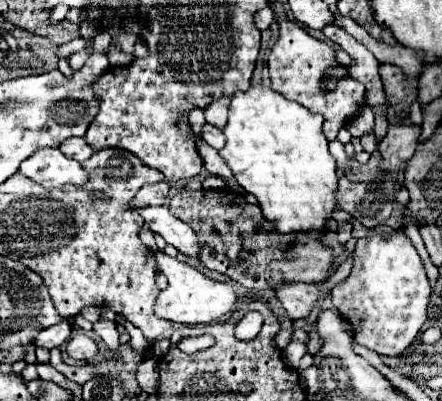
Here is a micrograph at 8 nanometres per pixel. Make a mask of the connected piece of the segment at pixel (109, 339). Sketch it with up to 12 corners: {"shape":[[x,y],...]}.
{"shape":[[100,318],[92,330],[102,338],[110,354],[118,352],[114,322]]}

